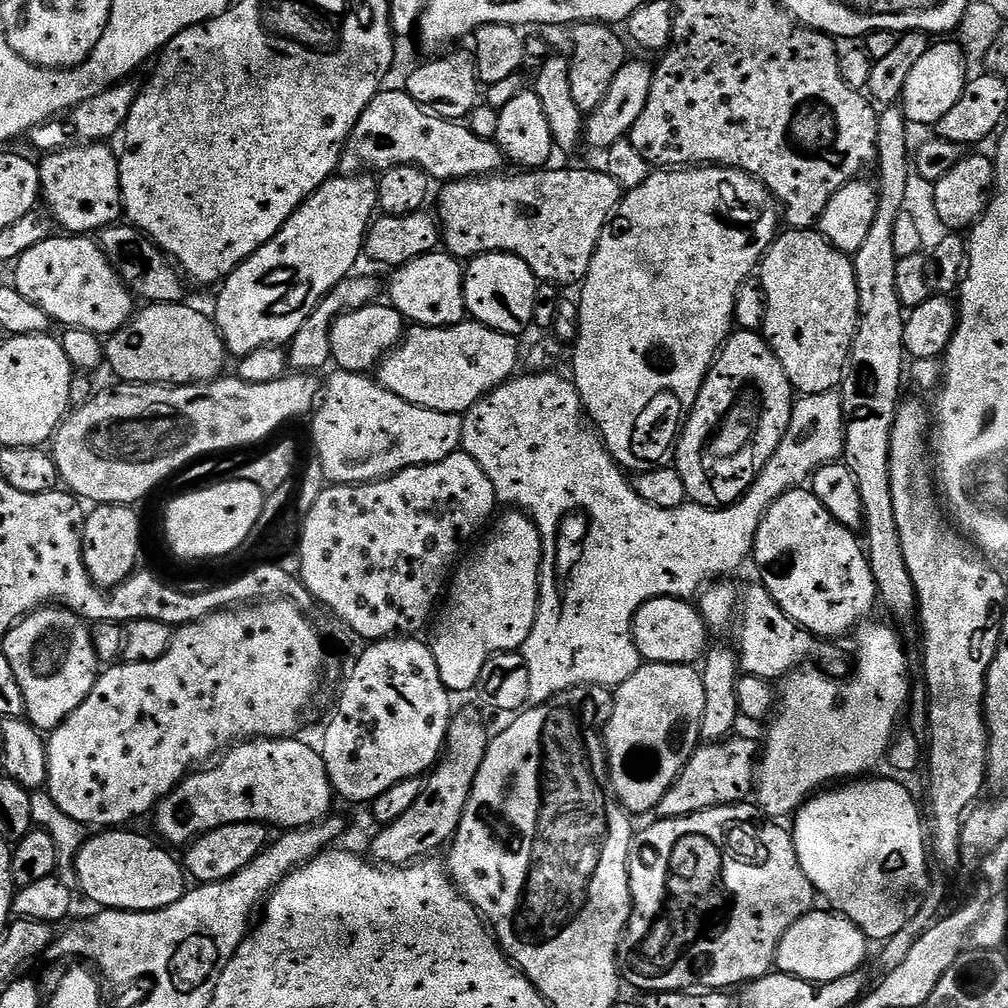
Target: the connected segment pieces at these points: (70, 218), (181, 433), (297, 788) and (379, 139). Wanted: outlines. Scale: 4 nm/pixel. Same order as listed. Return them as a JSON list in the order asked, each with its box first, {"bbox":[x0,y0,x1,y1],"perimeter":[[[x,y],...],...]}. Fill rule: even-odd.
[{"bbox":[39,143,124,234],"perimeter":[[[107,143],[82,144],[45,155],[39,161],[43,207],[65,233],[96,234],[121,219],[124,199],[120,193],[120,161],[108,147]]]},{"bbox":[50,374,322,506],"perimeter":[[[285,374],[280,380],[261,384],[248,384],[235,375],[227,376],[210,380],[207,384],[179,386],[120,382],[109,392],[97,391],[81,408],[73,407],[50,441],[52,460],[60,471],[63,487],[81,501],[93,500],[91,503],[96,506],[135,505],[135,500],[150,495],[167,476],[174,475],[191,460],[208,456],[211,452],[224,452],[227,448],[256,444],[274,435],[287,420],[307,417],[317,407],[322,392],[321,381],[319,384],[312,374]]]},{"bbox":[154,738,333,846],"perimeter":[[[257,738],[227,749],[211,766],[185,776],[180,787],[156,805],[154,817],[159,839],[165,845],[188,846],[208,832],[231,824],[277,824],[280,830],[309,828],[333,811],[332,800],[326,762],[317,749],[315,752],[300,738]]]},{"bbox":[339,90,506,182],"perimeter":[[[381,90],[366,106],[366,110],[358,118],[354,130],[348,136],[348,141],[344,143],[344,151],[340,153],[339,171],[346,176],[358,176],[361,174],[379,174],[394,166],[413,164],[415,168],[420,168],[436,182],[487,178],[499,173],[503,169],[500,167],[506,164],[506,157],[500,151],[495,139],[483,140],[482,137],[475,136],[467,128],[468,126],[464,122],[443,120],[442,117],[435,116],[433,112],[423,108],[418,102],[414,102],[414,98],[410,98],[407,91],[387,92],[387,90]]]}]

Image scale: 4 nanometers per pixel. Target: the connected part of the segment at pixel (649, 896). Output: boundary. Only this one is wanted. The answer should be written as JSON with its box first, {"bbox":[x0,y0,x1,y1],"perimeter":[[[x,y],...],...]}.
{"bbox":[618,806,818,993],"perimeter":[[[721,806],[707,808],[705,812],[696,812],[692,816],[657,819],[657,824],[635,833],[630,846],[628,859],[628,877],[632,887],[632,913],[628,919],[628,929],[620,939],[618,963],[620,974],[625,985],[633,984],[641,988],[641,993],[650,992],[682,992],[685,990],[728,990],[731,984],[747,985],[754,980],[760,980],[773,971],[776,963],[776,948],[781,938],[805,914],[817,907],[818,893],[816,887],[806,878],[802,866],[798,862],[796,847],[792,841],[791,831],[787,827],[775,824],[775,819],[769,818],[759,810],[744,808],[748,806]]]}

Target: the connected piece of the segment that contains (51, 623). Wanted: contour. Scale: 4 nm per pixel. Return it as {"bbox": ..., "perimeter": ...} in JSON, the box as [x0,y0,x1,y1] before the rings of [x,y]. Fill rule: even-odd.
{"bbox":[2,606,102,734],"perimeter":[[[45,606],[16,623],[2,642],[2,651],[22,686],[27,722],[51,734],[90,694],[102,668],[89,625],[63,606]]]}

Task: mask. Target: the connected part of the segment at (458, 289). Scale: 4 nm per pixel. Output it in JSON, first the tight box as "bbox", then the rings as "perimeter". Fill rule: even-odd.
{"bbox":[387,250,464,328],"perimeter":[[[437,250],[414,258],[409,264],[395,269],[391,276],[387,299],[391,307],[404,315],[405,321],[426,328],[449,328],[464,323],[464,268],[461,261],[449,256],[447,251]]]}

